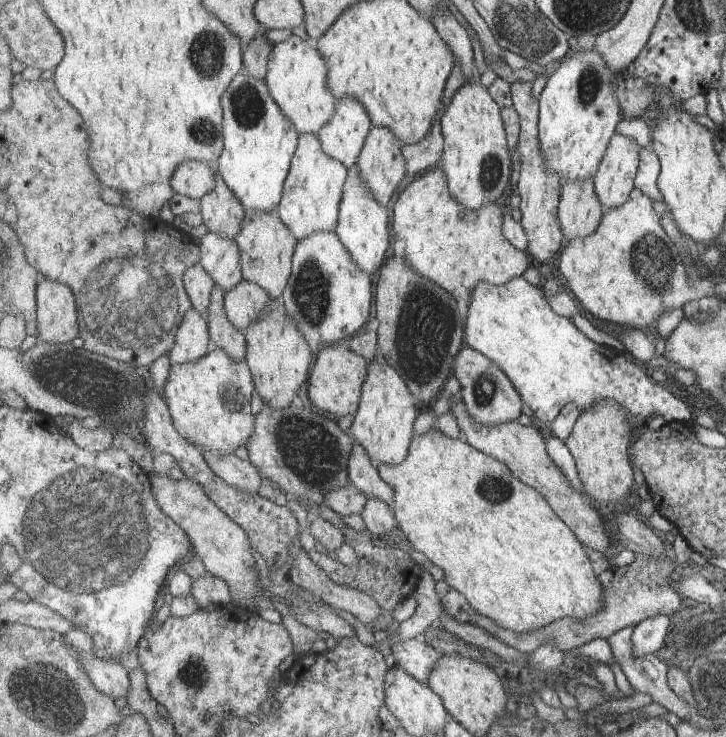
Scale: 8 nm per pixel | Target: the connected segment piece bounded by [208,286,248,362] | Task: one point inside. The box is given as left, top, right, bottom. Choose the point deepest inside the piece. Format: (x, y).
(223, 334)

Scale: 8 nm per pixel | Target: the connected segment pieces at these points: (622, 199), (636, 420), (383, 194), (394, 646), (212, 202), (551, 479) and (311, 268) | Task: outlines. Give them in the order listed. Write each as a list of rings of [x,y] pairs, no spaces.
[[[613,136],[608,153],[593,179],[595,192],[605,211],[625,205],[632,197],[641,148],[637,140],[629,136]]]
[[[523,277],[513,278],[505,285],[479,282],[479,286],[473,290],[471,302],[463,309],[463,314],[467,344],[499,364],[517,388],[521,399],[535,417],[543,422],[553,423],[569,404],[577,404],[584,413],[605,400],[613,400],[629,412],[634,431],[656,415],[662,415],[666,423],[690,422],[695,415],[691,414],[683,400],[665,388],[666,384],[654,382],[650,372],[641,364],[630,361],[624,352],[617,352],[605,344],[589,340],[571,319],[560,316],[553,310],[540,286],[529,284]]]
[[[373,128],[359,158],[357,166],[363,184],[367,184],[381,206],[391,202],[401,180],[408,176],[402,146],[389,128]]]
[[[422,637],[392,642],[390,648],[397,666],[426,684],[432,668],[442,657],[441,652]]]
[[[217,162],[209,163],[217,174],[217,186],[211,194],[207,194],[200,202],[202,224],[209,233],[236,240],[242,230],[246,212],[237,198],[237,194],[225,184],[219,174]]]
[[[463,399],[456,400],[451,406],[449,404],[448,409],[452,411],[470,446],[477,448],[480,452],[485,452],[499,462],[503,462],[524,484],[539,490],[548,499],[556,514],[575,532],[575,535],[585,547],[601,554],[610,553],[608,549],[609,536],[603,528],[603,520],[601,520],[598,510],[593,508],[588,497],[581,494],[573,486],[573,482],[567,478],[567,474],[549,456],[546,438],[543,438],[540,430],[531,428],[531,426],[523,426],[521,422],[517,421],[493,426],[493,428],[483,426],[469,416]]]
[[[315,231],[296,247],[292,278],[281,300],[287,314],[297,320],[301,334],[308,339],[311,354],[318,355],[326,346],[341,342],[343,338],[349,340],[363,331],[371,318],[373,282],[371,276],[353,262],[353,256],[336,231]]]

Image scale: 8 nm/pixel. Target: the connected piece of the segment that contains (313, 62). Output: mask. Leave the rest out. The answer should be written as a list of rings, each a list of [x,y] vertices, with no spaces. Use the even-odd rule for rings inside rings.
[[[297,34],[291,35],[285,42],[273,45],[268,59],[267,84],[271,98],[283,110],[283,114],[293,122],[298,136],[320,134],[327,120],[336,114],[337,100],[327,86],[327,62],[317,50],[317,44],[303,40]]]

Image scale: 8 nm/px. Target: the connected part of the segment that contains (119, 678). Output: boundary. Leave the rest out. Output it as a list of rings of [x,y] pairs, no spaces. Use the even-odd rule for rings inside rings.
[[[85,652],[84,657],[87,661],[83,669],[96,690],[112,700],[126,696],[131,688],[129,674],[118,660],[99,657],[91,652]]]

